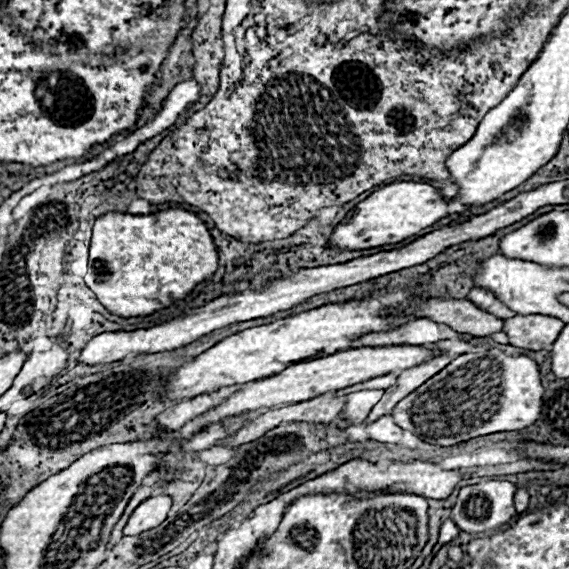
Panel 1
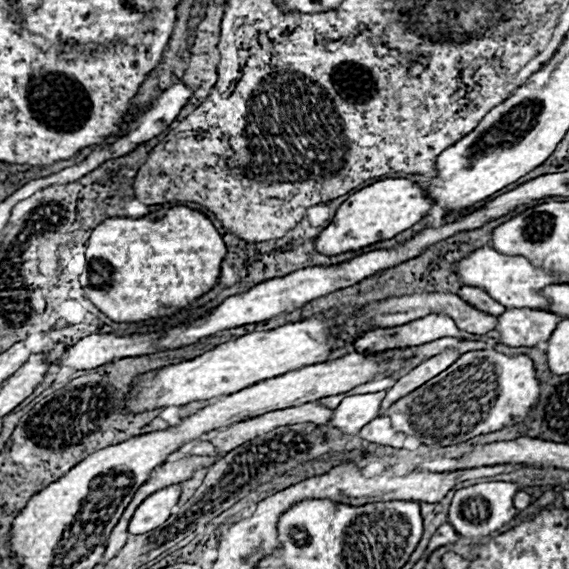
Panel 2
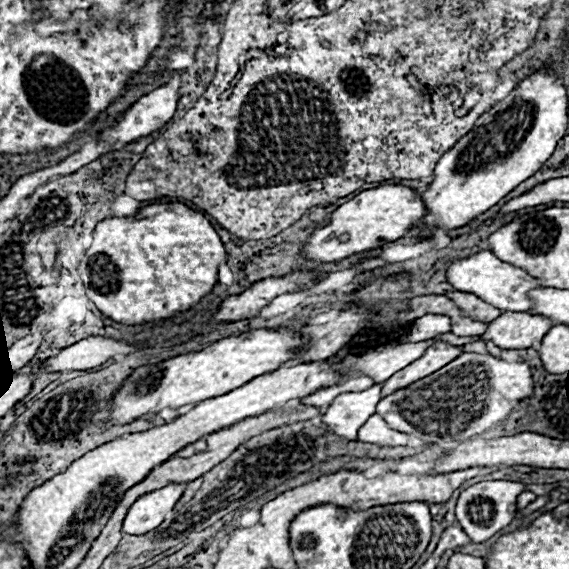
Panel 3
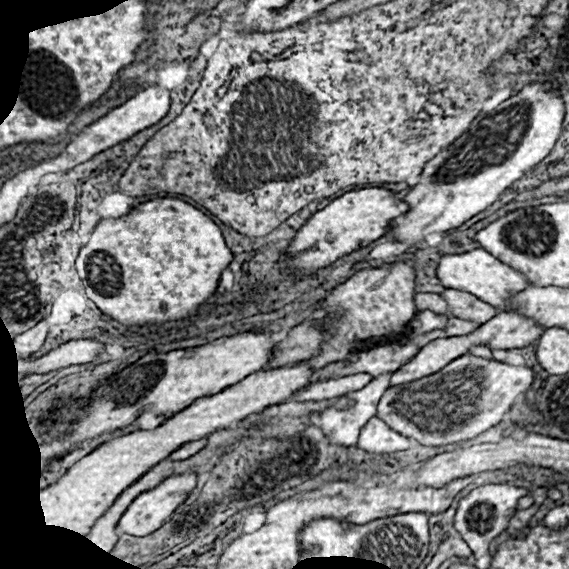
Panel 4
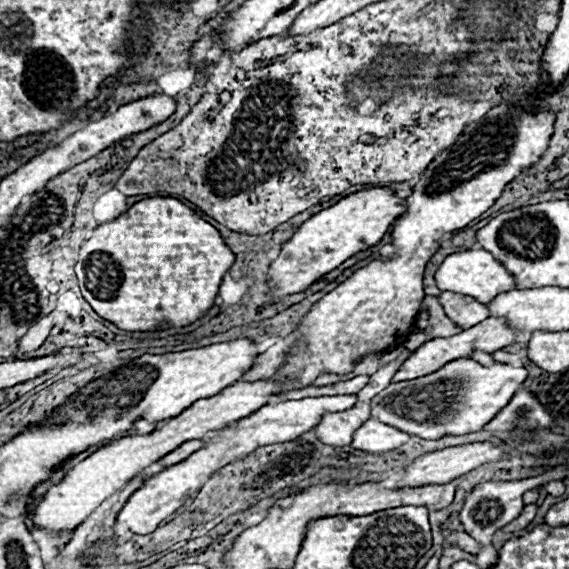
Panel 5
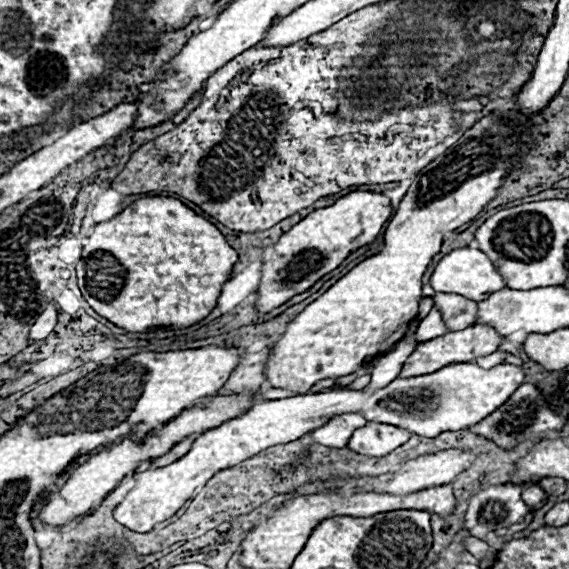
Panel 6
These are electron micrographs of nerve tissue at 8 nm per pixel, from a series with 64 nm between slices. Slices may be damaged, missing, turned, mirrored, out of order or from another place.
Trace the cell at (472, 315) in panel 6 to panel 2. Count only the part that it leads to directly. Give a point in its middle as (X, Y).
(479, 298)

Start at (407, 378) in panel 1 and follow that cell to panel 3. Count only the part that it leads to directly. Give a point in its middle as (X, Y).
(436, 357)

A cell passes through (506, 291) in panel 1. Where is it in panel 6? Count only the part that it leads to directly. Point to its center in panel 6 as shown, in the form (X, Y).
(467, 271)

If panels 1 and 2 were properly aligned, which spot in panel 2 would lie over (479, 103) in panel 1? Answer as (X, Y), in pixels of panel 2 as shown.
(482, 102)

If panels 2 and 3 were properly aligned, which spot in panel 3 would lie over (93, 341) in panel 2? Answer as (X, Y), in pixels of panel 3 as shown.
(97, 340)

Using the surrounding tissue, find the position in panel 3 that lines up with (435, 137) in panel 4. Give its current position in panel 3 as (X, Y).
(438, 136)

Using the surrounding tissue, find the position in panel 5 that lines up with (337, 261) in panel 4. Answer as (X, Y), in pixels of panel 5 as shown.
(345, 263)

